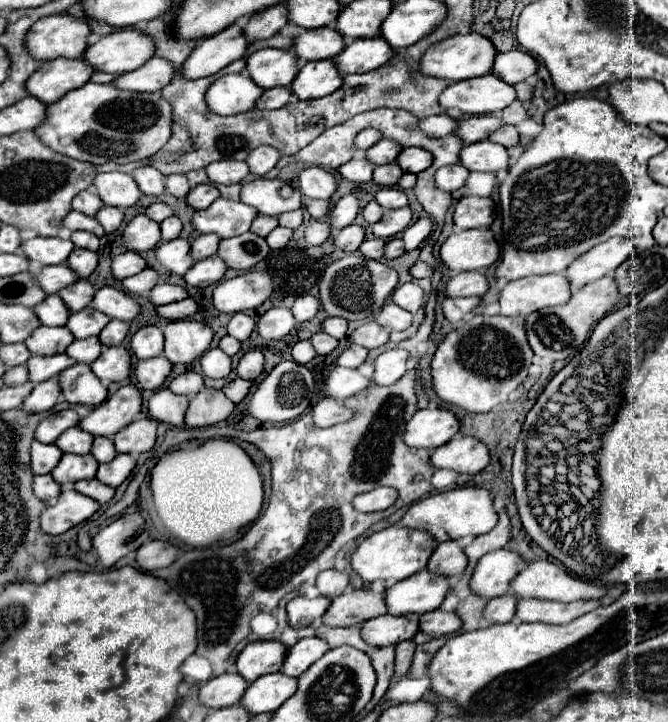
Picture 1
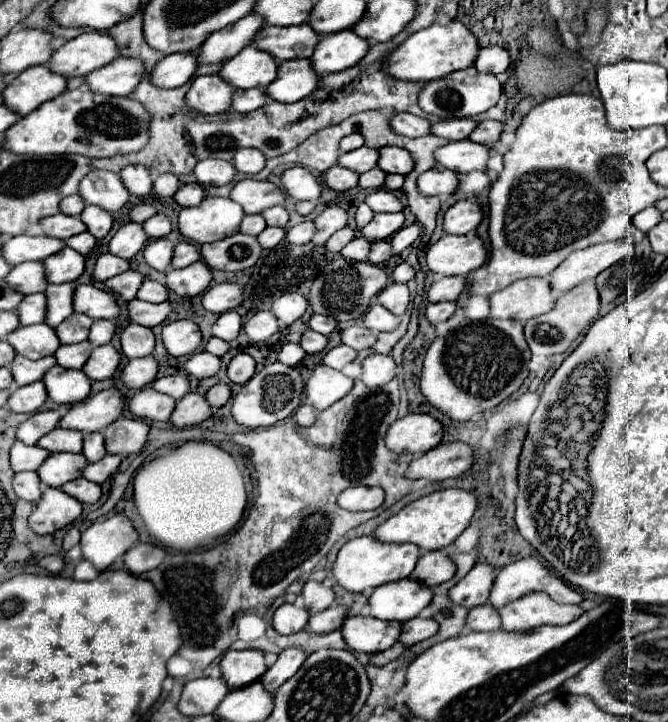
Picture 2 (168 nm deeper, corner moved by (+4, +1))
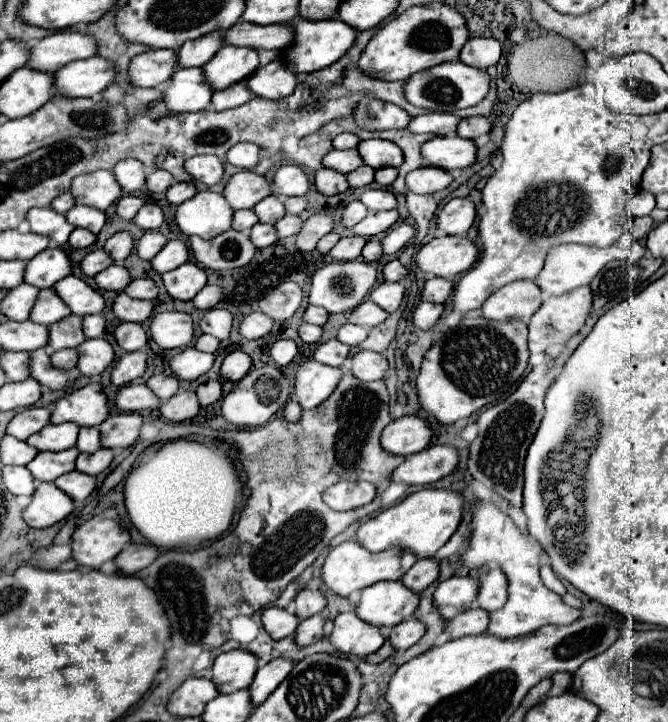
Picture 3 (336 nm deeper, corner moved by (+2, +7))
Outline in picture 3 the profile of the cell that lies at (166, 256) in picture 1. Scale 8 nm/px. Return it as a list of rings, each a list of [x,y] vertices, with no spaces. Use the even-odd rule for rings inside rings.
[[[144,232],[144,236],[136,242],[136,252],[142,260],[152,260],[168,242],[166,236],[162,236],[160,232]]]

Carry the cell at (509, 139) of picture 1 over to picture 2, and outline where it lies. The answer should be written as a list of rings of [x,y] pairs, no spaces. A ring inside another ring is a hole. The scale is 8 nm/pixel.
[[[484,120],[472,130],[470,140],[478,142],[478,144],[484,144],[484,146],[492,146],[500,138],[500,134],[502,134],[502,124],[500,122]]]

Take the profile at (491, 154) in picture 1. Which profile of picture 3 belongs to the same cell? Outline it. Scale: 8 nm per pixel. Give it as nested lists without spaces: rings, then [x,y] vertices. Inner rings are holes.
[[[444,136],[432,138],[424,144],[422,156],[428,166],[454,170],[454,168],[468,168],[476,162],[478,148],[472,140],[460,136]]]

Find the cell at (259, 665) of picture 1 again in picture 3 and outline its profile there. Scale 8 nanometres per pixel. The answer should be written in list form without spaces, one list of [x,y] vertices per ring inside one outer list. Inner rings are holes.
[[[230,650],[214,660],[212,680],[220,694],[232,694],[248,688],[258,670],[258,658],[248,650]]]

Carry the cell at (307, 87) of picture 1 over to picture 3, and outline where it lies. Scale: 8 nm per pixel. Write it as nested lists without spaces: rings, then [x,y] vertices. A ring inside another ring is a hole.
[[[274,60],[260,70],[252,74],[252,78],[246,80],[250,92],[254,96],[266,98],[266,100],[280,100],[290,96],[296,90],[296,74],[286,66],[284,60]]]

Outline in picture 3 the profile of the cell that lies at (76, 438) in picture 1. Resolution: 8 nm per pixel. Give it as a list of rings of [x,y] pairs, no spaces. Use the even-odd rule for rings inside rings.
[[[72,422],[48,424],[40,432],[36,432],[36,436],[30,436],[26,442],[38,450],[52,450],[52,452],[68,450],[76,444],[78,430],[80,430],[80,426],[72,424]]]

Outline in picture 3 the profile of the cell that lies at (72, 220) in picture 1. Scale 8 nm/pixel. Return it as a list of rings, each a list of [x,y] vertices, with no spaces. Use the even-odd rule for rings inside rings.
[[[32,208],[28,212],[28,222],[30,222],[32,232],[48,236],[58,246],[64,246],[70,232],[74,230],[74,226],[66,220],[66,216],[58,214],[52,208]]]

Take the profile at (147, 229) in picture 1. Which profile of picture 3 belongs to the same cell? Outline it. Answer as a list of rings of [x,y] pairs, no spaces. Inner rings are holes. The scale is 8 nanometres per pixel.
[[[116,232],[104,244],[104,250],[108,250],[116,262],[124,262],[132,252],[132,248],[134,248],[134,236],[130,232]]]

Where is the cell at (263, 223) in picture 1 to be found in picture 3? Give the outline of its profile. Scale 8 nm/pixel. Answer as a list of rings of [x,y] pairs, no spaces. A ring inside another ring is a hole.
[[[236,210],[234,212],[234,230],[250,230],[258,222],[254,210]]]

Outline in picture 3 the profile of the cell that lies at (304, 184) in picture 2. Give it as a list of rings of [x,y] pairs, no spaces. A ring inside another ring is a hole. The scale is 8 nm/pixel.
[[[286,164],[276,170],[272,190],[276,196],[306,196],[310,190],[310,180],[300,166]]]

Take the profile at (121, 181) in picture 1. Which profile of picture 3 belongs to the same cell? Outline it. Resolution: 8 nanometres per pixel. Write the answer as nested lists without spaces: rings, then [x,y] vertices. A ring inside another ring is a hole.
[[[96,170],[90,174],[76,176],[70,188],[76,204],[94,206],[106,210],[122,198],[122,188],[110,170]]]

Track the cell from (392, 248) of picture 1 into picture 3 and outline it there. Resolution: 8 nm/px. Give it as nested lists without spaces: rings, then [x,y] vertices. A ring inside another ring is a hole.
[[[368,240],[364,250],[362,250],[362,256],[366,262],[374,262],[382,256],[382,244],[378,240]]]

